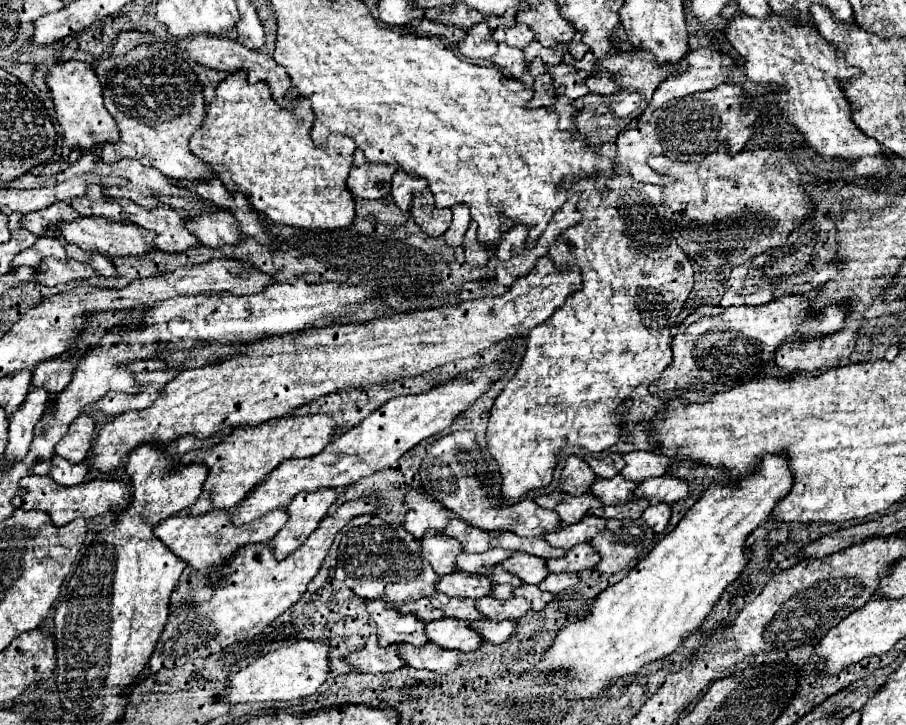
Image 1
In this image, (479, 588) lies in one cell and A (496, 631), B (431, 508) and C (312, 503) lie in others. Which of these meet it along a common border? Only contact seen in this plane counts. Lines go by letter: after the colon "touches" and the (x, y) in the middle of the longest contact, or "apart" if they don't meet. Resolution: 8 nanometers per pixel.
A: apart
B: apart
C: apart

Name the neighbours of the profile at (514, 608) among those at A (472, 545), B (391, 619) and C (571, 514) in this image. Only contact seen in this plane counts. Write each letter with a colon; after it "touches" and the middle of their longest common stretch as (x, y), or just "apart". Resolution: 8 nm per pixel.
A: apart
B: apart
C: apart

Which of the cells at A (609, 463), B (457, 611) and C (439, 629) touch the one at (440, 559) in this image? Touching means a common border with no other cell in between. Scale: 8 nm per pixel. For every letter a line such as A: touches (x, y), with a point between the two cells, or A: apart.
A: apart
B: apart
C: apart

